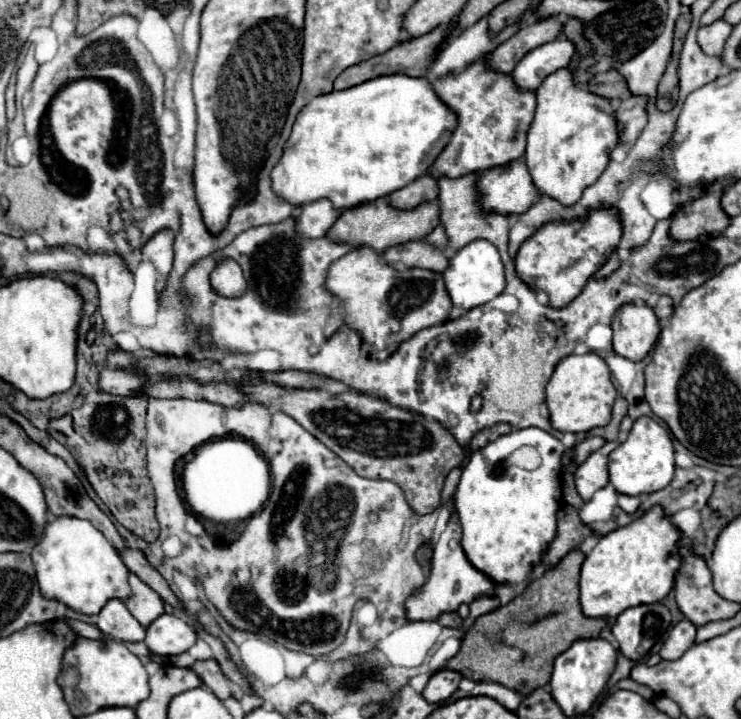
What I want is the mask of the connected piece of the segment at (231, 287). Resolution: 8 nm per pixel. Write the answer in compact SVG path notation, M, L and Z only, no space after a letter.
M225 259L223 263L219 263L219 267L211 273L211 285L217 293L221 293L225 297L243 295L247 289L241 267L231 259Z

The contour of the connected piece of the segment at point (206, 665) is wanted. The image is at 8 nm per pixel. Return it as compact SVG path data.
M213 659L197 661L191 665L191 671L195 671L199 675L199 679L203 681L203 685L209 687L221 701L233 695L229 679L221 673L221 667L217 661L213 661Z

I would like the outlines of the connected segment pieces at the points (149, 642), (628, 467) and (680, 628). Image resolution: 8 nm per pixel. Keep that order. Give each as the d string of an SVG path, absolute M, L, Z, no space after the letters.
M163 613L147 627L145 645L153 655L173 657L185 653L197 641L195 629L181 617Z
M641 417L635 421L629 437L609 455L609 481L615 491L623 495L639 495L653 493L667 487L673 479L675 459L673 459L673 443L665 427L649 417Z
M683 619L671 629L659 655L661 655L661 659L667 659L667 661L679 659L693 645L693 641L695 641L695 625L691 625L691 621L687 621L687 619Z

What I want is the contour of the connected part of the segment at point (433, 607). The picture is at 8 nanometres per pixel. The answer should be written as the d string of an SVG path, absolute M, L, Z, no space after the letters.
M453 509L451 519L441 533L439 541L433 547L433 561L431 561L431 573L429 581L415 591L407 599L407 617L413 621L425 621L425 619L437 619L443 611L457 611L461 603L471 603L477 597L491 597L495 593L497 583L489 579L485 573L475 569L471 561L467 559L465 551L461 549L461 531L459 531L459 517Z

